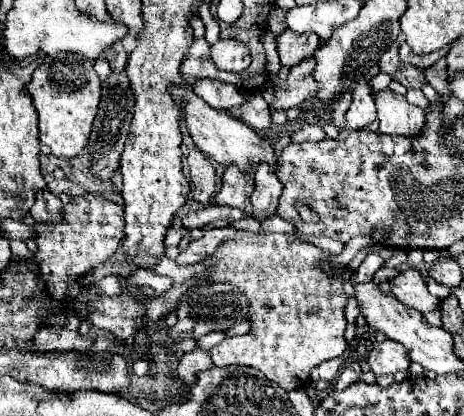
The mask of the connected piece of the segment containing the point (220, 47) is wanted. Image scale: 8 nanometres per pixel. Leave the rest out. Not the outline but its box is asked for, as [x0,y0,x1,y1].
[210,39,250,71]

